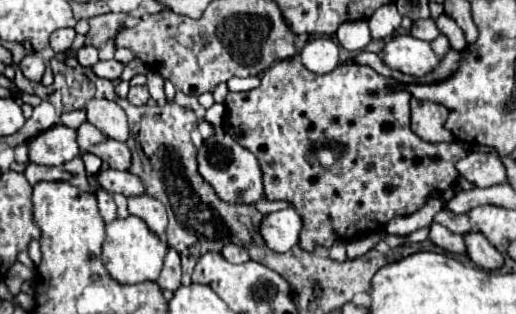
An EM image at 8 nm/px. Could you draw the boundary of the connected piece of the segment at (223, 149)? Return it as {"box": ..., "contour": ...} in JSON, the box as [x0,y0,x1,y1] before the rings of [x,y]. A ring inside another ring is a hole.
{"box":[197,126,263,204],"contour":[[[215,126],[213,136],[197,148],[197,164],[201,178],[215,190],[221,200],[229,204],[255,204],[259,198],[263,198],[263,180],[257,156],[235,142],[223,128]]]}

